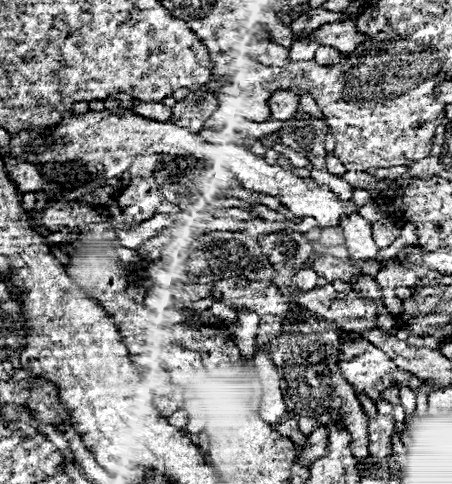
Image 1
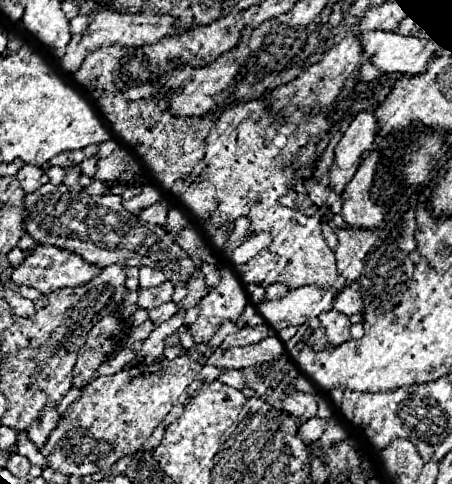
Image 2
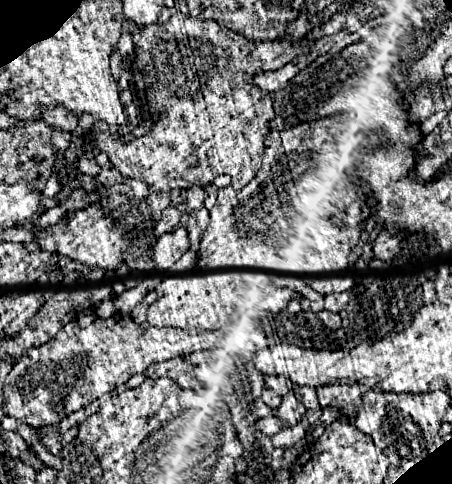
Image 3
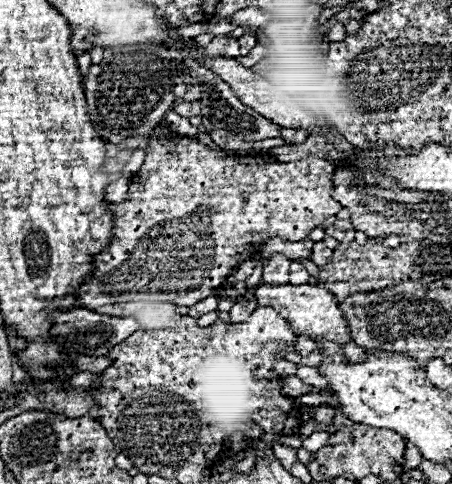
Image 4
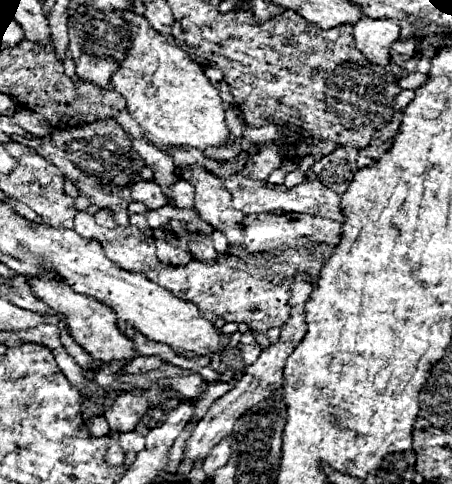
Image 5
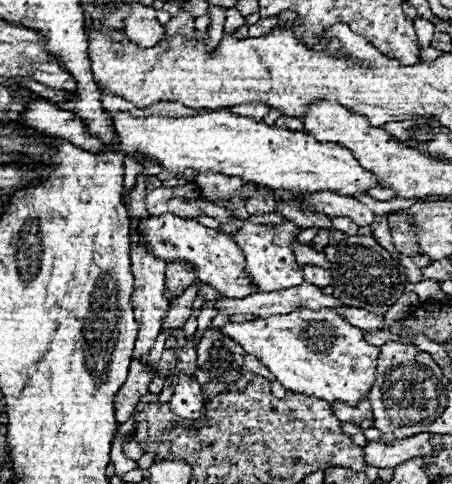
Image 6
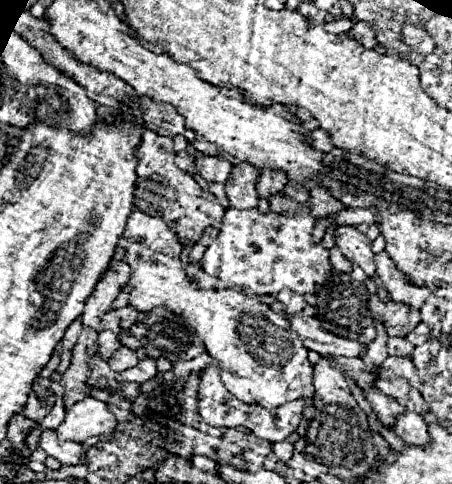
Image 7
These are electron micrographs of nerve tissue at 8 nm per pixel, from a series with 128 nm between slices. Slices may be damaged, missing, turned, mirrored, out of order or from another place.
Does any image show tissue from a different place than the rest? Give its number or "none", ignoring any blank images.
none

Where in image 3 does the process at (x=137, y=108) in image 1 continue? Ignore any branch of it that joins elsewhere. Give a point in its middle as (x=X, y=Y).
(x=337, y=302)

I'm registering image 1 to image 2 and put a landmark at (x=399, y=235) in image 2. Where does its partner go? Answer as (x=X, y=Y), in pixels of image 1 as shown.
(x=78, y=122)

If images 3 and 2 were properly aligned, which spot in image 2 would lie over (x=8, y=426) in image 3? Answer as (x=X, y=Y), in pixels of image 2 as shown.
(x=72, y=481)

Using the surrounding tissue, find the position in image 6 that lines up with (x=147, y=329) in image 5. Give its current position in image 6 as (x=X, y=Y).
(x=267, y=142)

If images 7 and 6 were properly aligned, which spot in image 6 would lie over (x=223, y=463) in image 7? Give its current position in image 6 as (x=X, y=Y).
(x=318, y=459)

